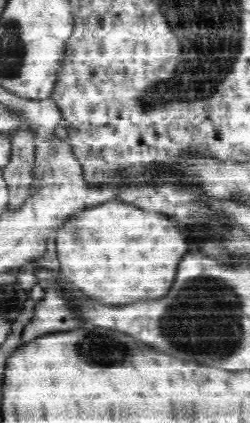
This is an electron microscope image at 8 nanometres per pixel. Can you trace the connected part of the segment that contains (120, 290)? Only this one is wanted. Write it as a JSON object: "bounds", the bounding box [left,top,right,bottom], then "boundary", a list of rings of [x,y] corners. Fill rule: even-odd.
{"bounds":[56,201,188,305],"boundary":[[[106,201],[81,210],[57,229],[56,249],[62,273],[72,279],[90,297],[118,305],[132,301],[160,299],[168,293],[176,279],[176,265],[188,253],[188,245],[178,229],[160,213],[144,213],[141,209],[128,207],[127,203]]]}

